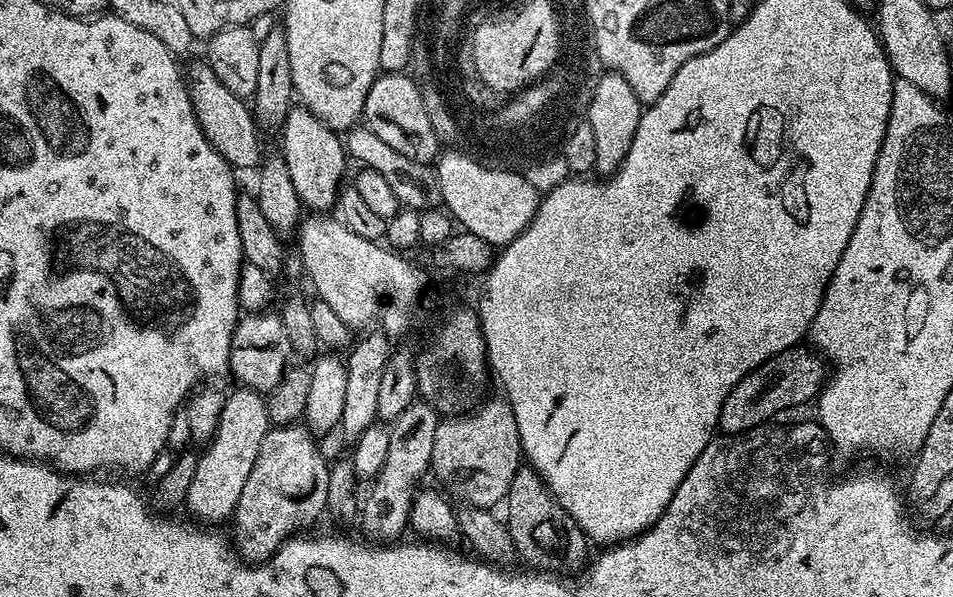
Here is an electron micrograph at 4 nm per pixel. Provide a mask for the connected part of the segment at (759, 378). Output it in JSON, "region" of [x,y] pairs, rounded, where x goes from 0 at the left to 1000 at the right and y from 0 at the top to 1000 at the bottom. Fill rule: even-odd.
{"region":[[[836,580],[825,590],[817,590],[815,596],[791,618],[783,633],[775,637],[770,653],[766,653],[756,688],[754,722],[765,732],[791,724],[813,705],[810,702],[826,683],[835,683],[838,677],[850,675],[851,670],[853,675],[867,642],[867,610],[855,588],[845,583]]]}

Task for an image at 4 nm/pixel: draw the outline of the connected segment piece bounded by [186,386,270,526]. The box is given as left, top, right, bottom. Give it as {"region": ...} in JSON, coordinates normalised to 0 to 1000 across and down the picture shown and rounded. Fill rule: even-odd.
{"region":[[[255,647],[249,652],[238,658],[227,725],[216,744],[218,754],[209,762],[204,807],[199,807],[195,851],[201,856],[200,869],[211,871],[206,874],[214,881],[227,881],[230,871],[238,873],[247,859],[250,834],[254,834],[254,814],[258,814],[258,801],[262,801],[264,767],[271,760],[275,734],[283,715],[278,665]]]}

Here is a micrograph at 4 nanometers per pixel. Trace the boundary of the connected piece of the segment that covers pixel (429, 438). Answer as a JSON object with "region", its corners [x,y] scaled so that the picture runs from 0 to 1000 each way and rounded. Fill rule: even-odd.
{"region":[[[434,673],[410,709],[407,727],[407,752],[403,786],[389,812],[390,826],[380,838],[380,874],[382,891],[390,908],[411,908],[429,883],[432,838],[445,791],[450,789],[455,754],[455,727],[460,709],[460,692],[448,673]]]}

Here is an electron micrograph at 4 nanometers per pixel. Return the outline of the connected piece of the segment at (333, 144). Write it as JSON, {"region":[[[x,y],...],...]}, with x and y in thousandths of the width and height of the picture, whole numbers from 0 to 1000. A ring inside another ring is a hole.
{"region":[[[318,178],[307,179],[298,199],[298,246],[296,256],[300,278],[304,285],[304,305],[313,325],[316,343],[327,358],[344,358],[354,347],[359,320],[357,293],[361,288],[363,241],[352,219],[340,208],[329,189]]]}

